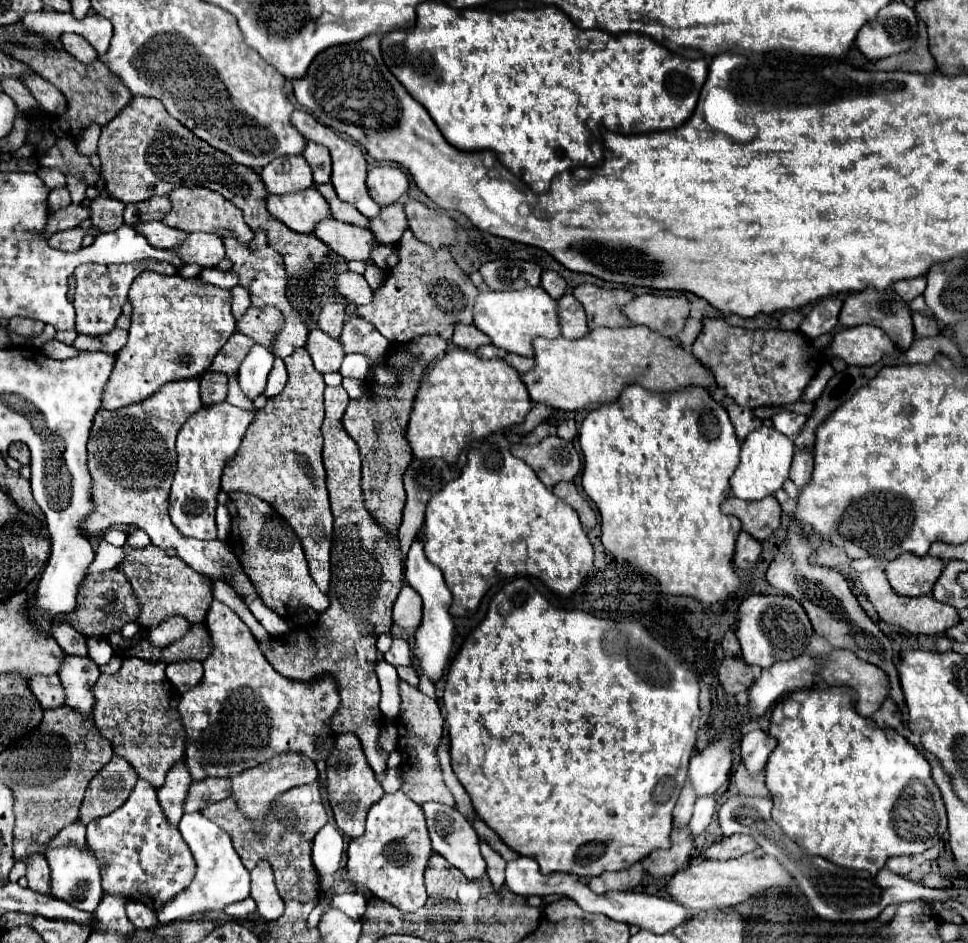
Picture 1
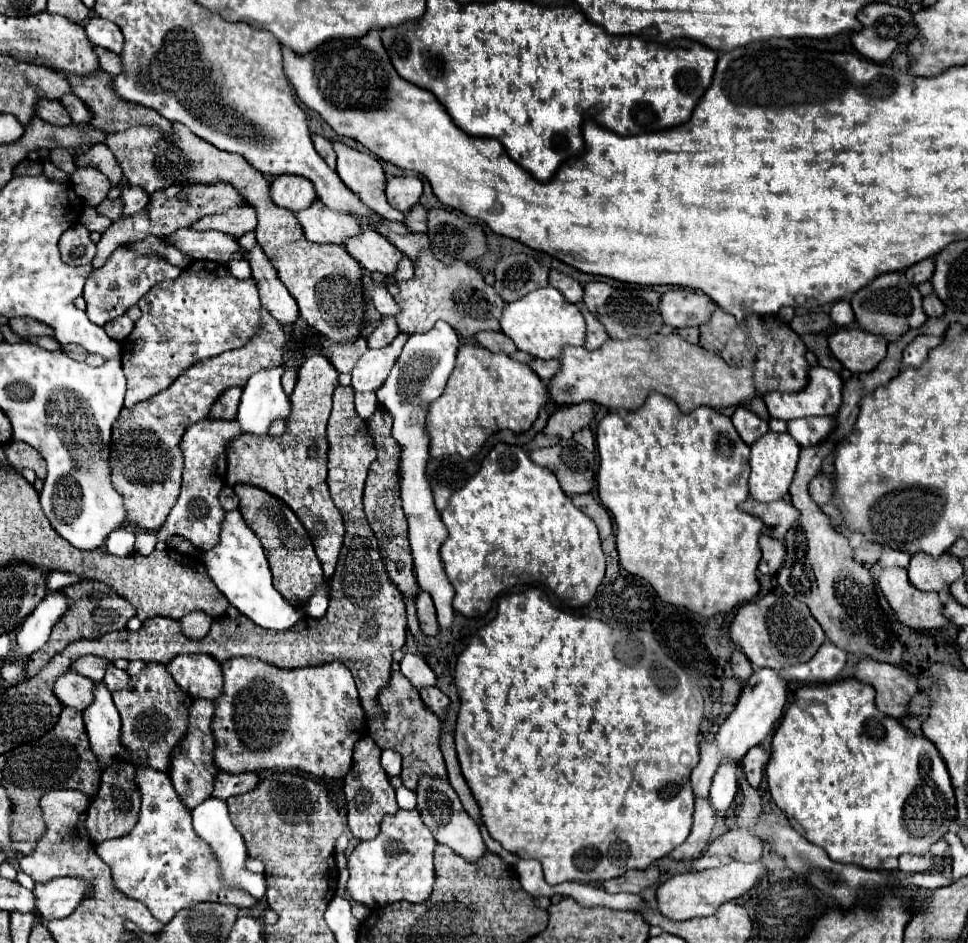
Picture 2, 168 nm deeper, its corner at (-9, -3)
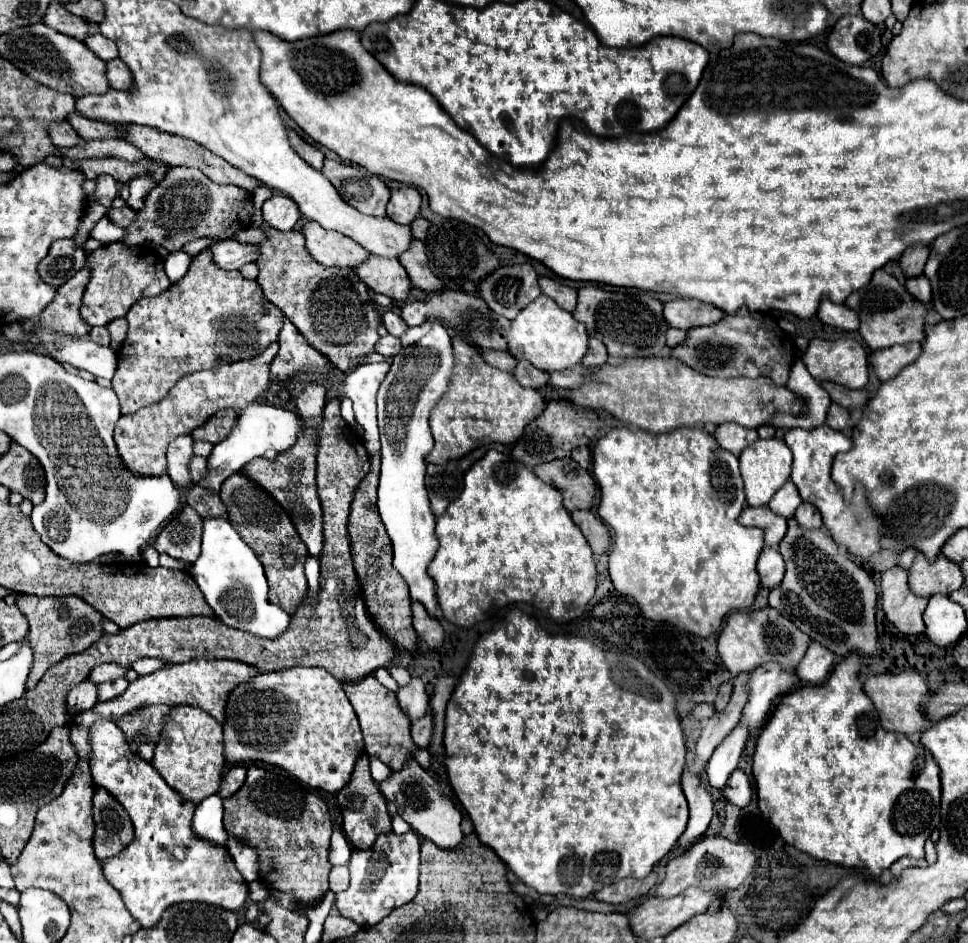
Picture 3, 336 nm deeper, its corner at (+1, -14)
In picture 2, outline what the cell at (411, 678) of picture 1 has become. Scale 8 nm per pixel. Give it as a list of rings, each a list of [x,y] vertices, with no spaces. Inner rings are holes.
[[[437,687],[421,689],[419,695],[421,695],[423,703],[427,705],[427,709],[429,709],[431,713],[435,713],[435,715],[441,715],[441,713],[447,709],[447,705],[449,705],[449,697],[447,697],[445,693],[441,693]]]

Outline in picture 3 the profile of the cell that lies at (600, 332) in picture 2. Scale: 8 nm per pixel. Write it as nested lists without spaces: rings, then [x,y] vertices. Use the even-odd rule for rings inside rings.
[[[589,338],[589,348],[587,348],[587,354],[583,356],[581,364],[587,366],[587,368],[597,368],[601,364],[605,364],[609,360],[609,354],[603,346],[601,340],[595,340],[595,338]]]

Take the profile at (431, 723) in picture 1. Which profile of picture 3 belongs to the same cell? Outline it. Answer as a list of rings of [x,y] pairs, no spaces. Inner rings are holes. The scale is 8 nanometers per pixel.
[[[367,676],[357,684],[343,684],[343,688],[345,688],[349,702],[353,704],[357,718],[359,718],[365,752],[369,756],[375,756],[381,762],[385,762],[393,772],[399,772],[401,768],[405,768],[407,762],[413,760],[413,752],[419,750],[419,746],[413,742],[413,738],[409,734],[411,720],[399,708],[395,692],[387,690],[375,676]]]

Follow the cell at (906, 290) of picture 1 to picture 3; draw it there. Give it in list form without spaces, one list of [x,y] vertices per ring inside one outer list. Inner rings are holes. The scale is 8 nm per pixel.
[[[927,246],[909,248],[899,260],[899,268],[905,274],[905,278],[921,276],[923,274],[923,266],[927,262],[927,256],[929,256],[929,248]]]

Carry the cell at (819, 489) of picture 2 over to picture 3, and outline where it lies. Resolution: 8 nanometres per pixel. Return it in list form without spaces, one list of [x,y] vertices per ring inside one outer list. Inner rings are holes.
[[[803,502],[797,510],[795,510],[795,520],[803,526],[803,528],[821,528],[823,526],[823,520],[821,520],[821,514],[819,510],[809,504],[809,502]]]

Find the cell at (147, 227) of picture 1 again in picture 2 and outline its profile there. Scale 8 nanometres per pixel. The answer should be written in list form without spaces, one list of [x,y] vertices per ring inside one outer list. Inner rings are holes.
[[[179,229],[169,235],[171,243],[187,253],[193,259],[205,259],[215,263],[229,263],[235,253],[241,253],[241,245],[233,235],[221,231],[195,231],[195,229]]]

